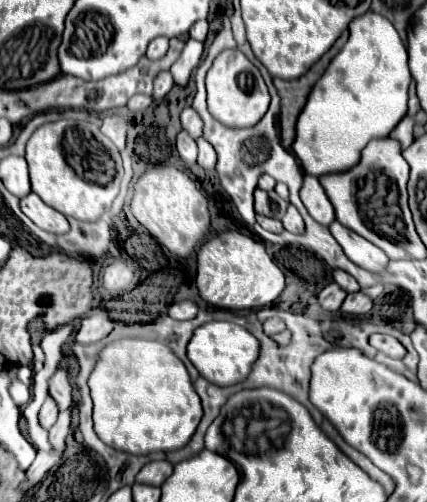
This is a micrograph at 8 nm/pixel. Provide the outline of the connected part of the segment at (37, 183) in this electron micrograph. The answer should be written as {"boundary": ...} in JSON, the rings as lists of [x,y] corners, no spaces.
{"boundary":[[[55,121],[41,125],[29,139],[25,159],[29,163],[29,177],[31,177],[31,191],[37,193],[49,207],[57,209],[65,217],[75,217],[79,221],[93,221],[99,219],[117,197],[119,185],[115,181],[117,171],[113,175],[113,181],[107,185],[99,185],[93,181],[87,181],[77,175],[77,171],[67,163],[65,151],[63,151],[63,137],[65,129],[75,127],[75,121]]]}

